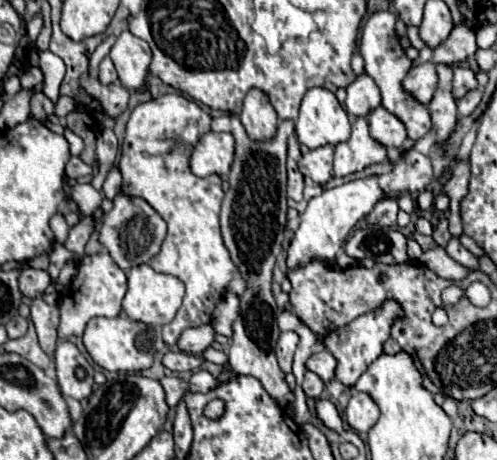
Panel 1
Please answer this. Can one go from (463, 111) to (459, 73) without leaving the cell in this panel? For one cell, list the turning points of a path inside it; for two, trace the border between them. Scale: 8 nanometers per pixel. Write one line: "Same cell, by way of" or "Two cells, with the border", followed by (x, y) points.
Two cells, with the border (457, 101), (460, 100), (460, 98), (463, 98), (467, 93), (470, 93), (470, 90), (477, 90), (479, 88)

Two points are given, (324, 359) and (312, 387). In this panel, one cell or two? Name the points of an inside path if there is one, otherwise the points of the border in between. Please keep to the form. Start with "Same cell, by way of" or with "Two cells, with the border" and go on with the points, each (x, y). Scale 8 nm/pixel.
Two cells, with the border (307, 371), (317, 374), (325, 382), (325, 384)

